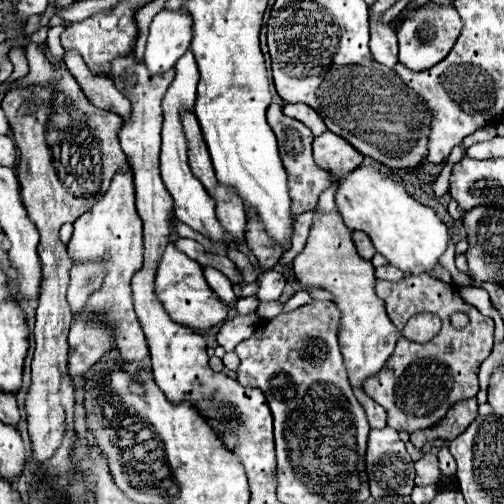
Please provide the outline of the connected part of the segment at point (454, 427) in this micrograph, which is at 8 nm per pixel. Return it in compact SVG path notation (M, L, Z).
M476 398L470 400L460 400L450 408L450 412L434 426L428 430L418 430L410 434L410 442L416 448L422 448L426 442L434 440L454 440L458 434L462 434L476 418L478 408L476 408Z

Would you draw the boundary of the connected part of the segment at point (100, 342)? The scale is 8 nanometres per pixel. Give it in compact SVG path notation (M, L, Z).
M78 320L70 328L68 344L68 374L76 378L86 374L112 348L112 336L90 320Z

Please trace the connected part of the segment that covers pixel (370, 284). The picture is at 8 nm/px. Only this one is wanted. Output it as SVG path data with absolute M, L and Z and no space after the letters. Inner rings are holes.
M312 210L314 220L304 250L294 258L296 280L304 286L320 286L334 296L334 304L340 310L338 344L348 370L352 388L362 388L364 382L374 376L394 350L398 330L386 314L384 300L376 296L374 266L370 260L362 260L352 242L352 230L344 224L340 212Z

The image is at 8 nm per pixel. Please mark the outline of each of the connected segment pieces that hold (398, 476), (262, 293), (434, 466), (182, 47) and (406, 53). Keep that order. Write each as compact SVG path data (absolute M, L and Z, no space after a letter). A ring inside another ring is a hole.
M392 428L372 430L368 436L368 450L366 450L366 472L370 482L370 494L372 498L380 500L386 494L400 494L410 496L414 488L414 462L410 460L404 442L400 440L398 432Z
M264 270L260 276L258 276L258 300L260 302L272 302L272 300L278 300L284 292L284 284L286 284L286 278L276 272L276 270Z
M426 452L418 462L416 462L416 486L428 486L436 484L440 478L440 468L438 468L438 458L430 452Z
M186 10L158 12L150 24L148 44L144 50L144 64L152 74L164 74L190 48L192 20Z
M428 2L426 6L412 10L396 30L398 44L400 44L400 62L406 68L418 72L436 66L452 50L460 30L462 30L462 22L454 6L436 6Z

